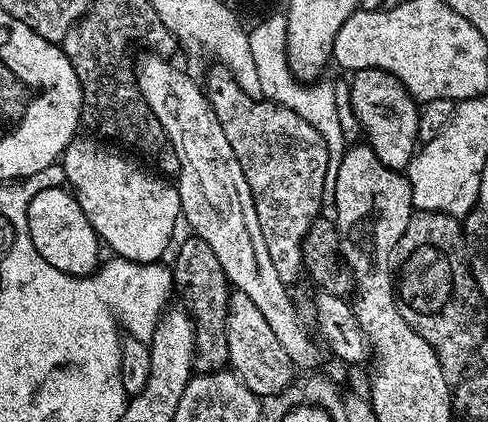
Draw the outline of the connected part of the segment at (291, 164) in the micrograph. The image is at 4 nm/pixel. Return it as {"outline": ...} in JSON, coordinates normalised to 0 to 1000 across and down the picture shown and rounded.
{"outline":[[[443,152],[436,159],[426,175],[426,204],[422,194],[426,244],[447,275],[447,294],[455,294],[455,313],[463,313],[463,332],[471,332],[471,351],[480,351],[480,370],[488,370],[488,389],[496,389],[496,408],[504,408],[512,455],[520,464],[520,493],[529,502],[529,531],[537,531],[537,559],[553,597],[553,616],[561,616],[561,637],[582,671],[598,673],[619,649],[623,564],[635,550],[639,526],[658,514],[664,488],[660,450],[670,403],[668,341],[611,268],[566,242],[514,232],[488,209],[461,156]]]}

